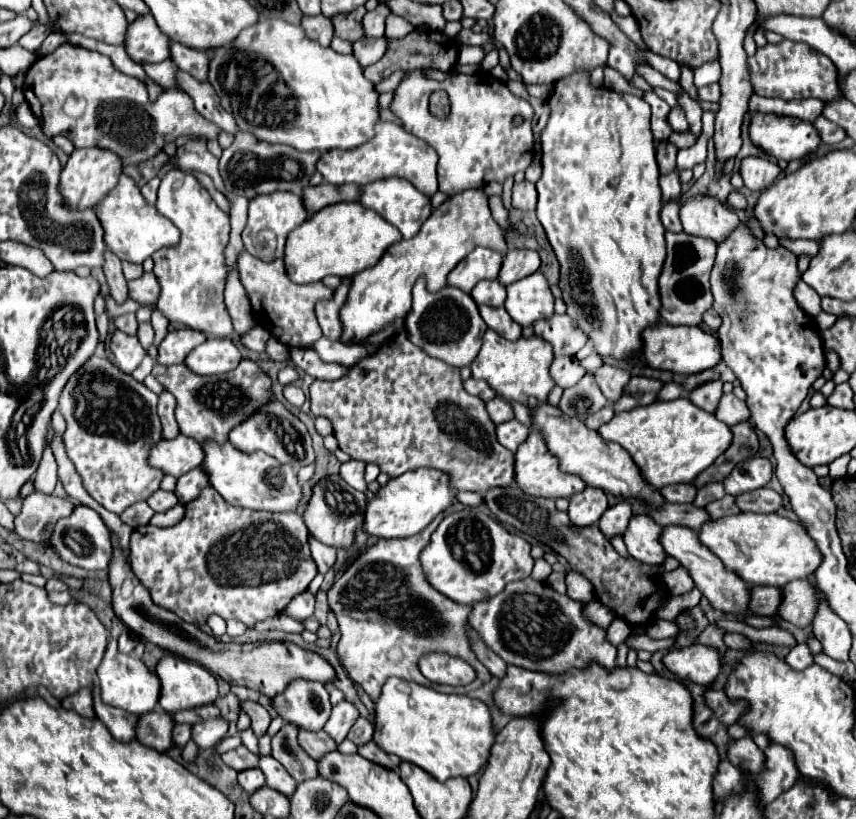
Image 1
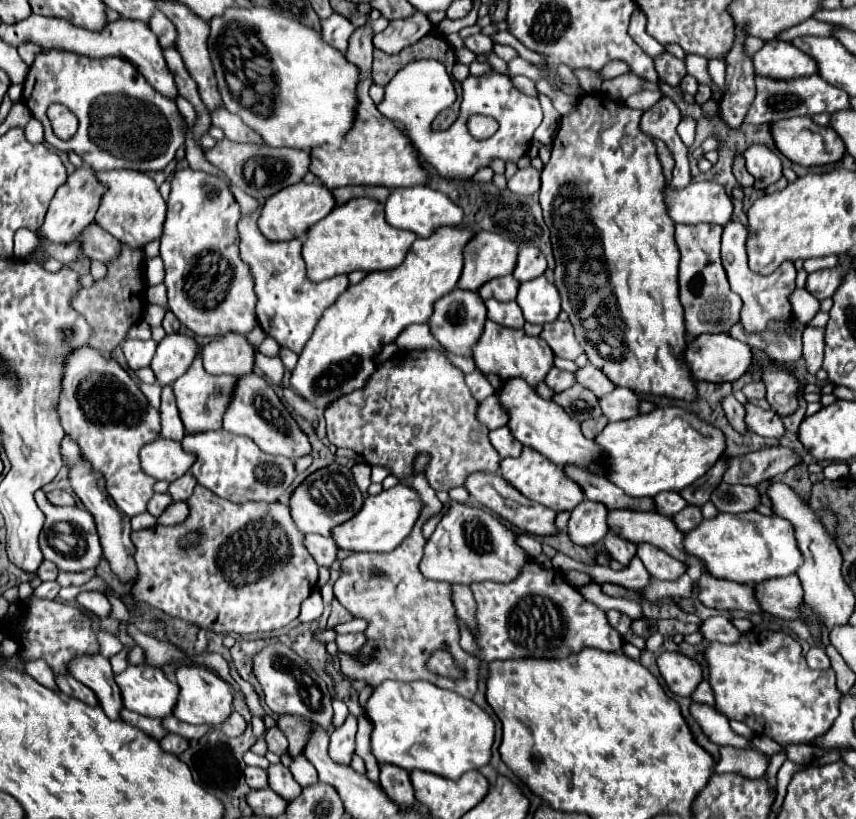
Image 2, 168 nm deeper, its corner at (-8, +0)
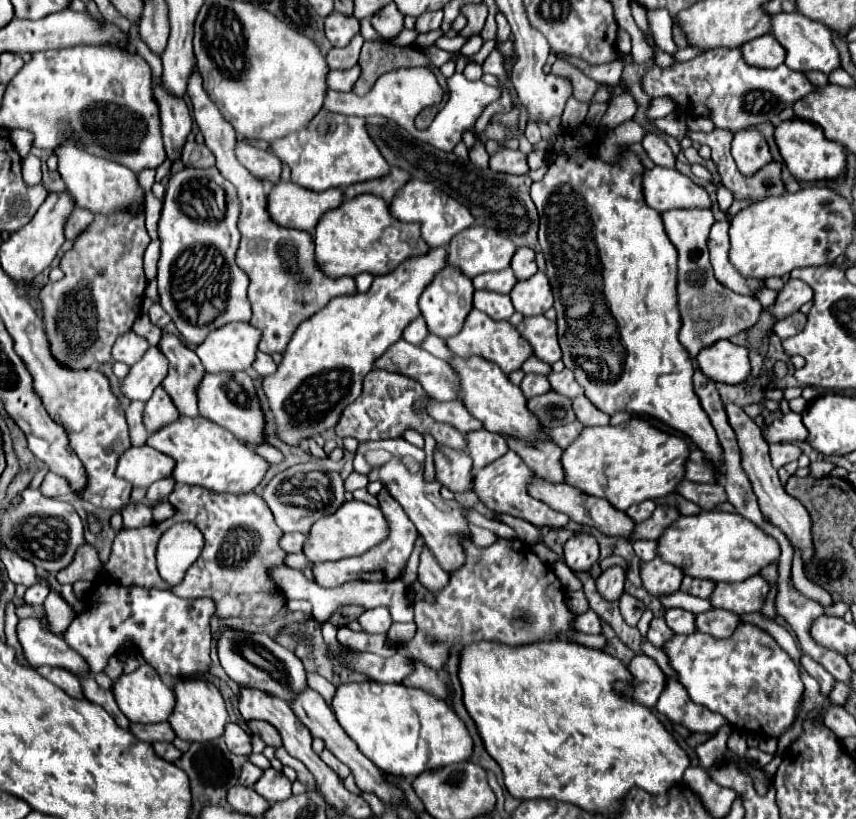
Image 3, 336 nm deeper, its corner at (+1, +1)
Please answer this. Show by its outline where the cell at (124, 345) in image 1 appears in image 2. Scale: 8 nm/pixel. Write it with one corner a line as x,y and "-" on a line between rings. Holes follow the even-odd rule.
152,339
148,341
124,341
122,345
122,351
124,351
124,357
128,361
128,367
132,371
136,369
142,369
142,367
148,367
152,357
154,357
154,351
156,351
156,343

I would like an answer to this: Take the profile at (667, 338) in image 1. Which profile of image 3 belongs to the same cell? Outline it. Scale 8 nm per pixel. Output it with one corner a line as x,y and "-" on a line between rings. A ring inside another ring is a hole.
717,340
697,354
697,368
713,382
741,384
751,374
747,348
729,340

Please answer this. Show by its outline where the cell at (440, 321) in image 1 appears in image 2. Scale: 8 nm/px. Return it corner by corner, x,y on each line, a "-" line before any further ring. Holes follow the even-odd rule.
454,287
448,295
440,297
434,303
434,315
430,317
428,325
432,329
432,335
436,341
450,353
470,357
472,355
472,345
480,339
484,331
484,321
486,321
486,305
478,293
468,293
460,287

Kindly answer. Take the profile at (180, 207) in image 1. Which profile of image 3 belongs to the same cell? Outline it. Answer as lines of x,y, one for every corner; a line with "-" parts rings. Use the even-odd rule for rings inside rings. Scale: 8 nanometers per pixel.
183,168
169,178
165,202
159,218
159,240
161,240
161,258
157,270
159,298
163,310
173,318
177,330
185,336
187,342
201,344
207,334
229,322
249,322
251,304
247,298
249,278
235,264
235,250
239,244
239,202
235,186
217,168

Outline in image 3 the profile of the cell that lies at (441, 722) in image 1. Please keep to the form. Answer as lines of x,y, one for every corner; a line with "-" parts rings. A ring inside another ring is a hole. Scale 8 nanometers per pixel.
355,682
335,690
333,710
341,728
383,772
415,778
425,770
471,760
473,738
457,712
437,696
403,684

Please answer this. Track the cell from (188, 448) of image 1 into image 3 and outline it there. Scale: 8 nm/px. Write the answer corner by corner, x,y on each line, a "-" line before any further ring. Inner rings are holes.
143,444
143,446
133,446
121,454
115,474
119,478
129,480
133,486
147,488
153,482
171,476
173,468
175,460
171,460
171,456

